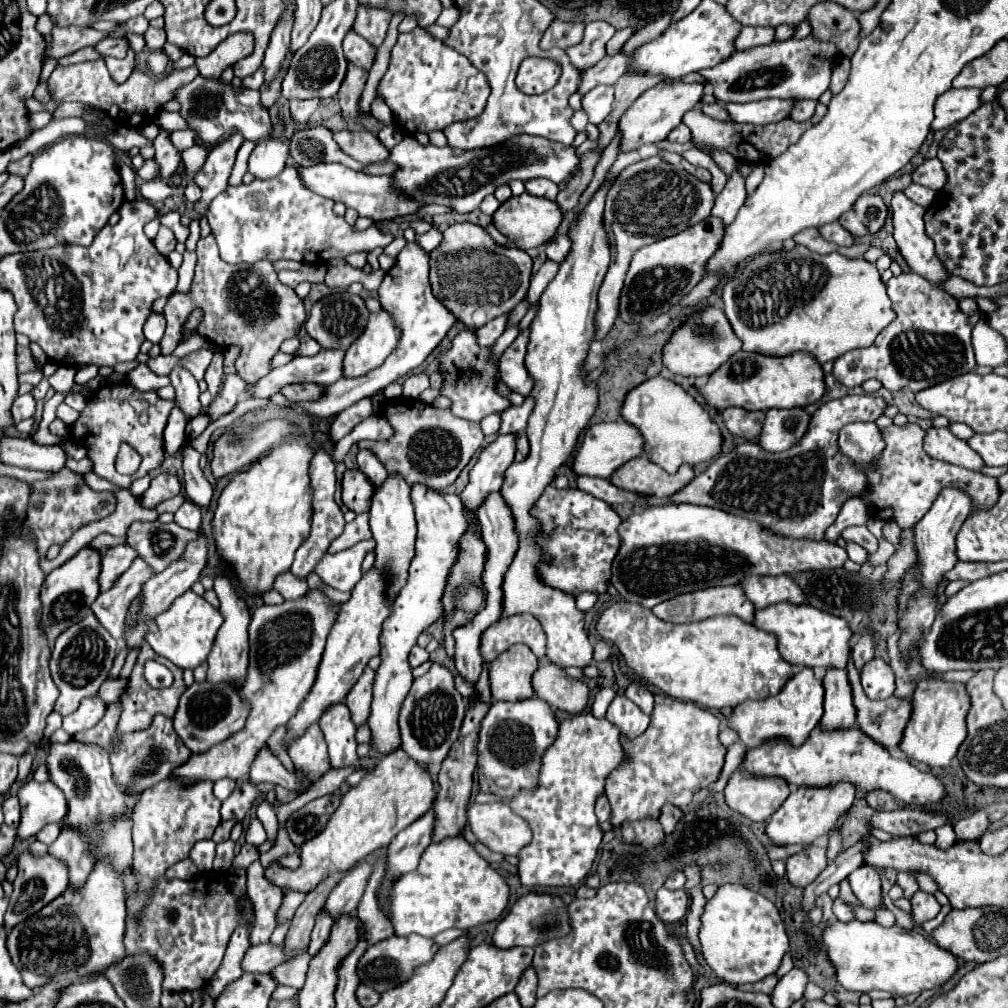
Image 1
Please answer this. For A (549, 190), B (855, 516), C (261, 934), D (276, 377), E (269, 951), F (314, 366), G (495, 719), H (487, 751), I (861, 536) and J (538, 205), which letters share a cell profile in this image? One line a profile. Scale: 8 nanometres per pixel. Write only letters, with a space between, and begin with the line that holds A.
A
B
C
D F
E
G H
I
J

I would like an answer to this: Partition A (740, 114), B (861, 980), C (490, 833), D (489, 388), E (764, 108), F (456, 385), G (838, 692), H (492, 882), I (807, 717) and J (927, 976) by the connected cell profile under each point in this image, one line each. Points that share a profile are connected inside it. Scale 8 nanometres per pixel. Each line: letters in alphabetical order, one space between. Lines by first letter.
A E
B J
C
D F
G
H
I

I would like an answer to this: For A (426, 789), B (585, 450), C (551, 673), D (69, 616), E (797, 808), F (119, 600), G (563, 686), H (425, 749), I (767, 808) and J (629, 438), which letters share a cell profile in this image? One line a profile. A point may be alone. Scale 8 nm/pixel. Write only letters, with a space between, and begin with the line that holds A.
A
B J
C G
D
E
F
H
I

